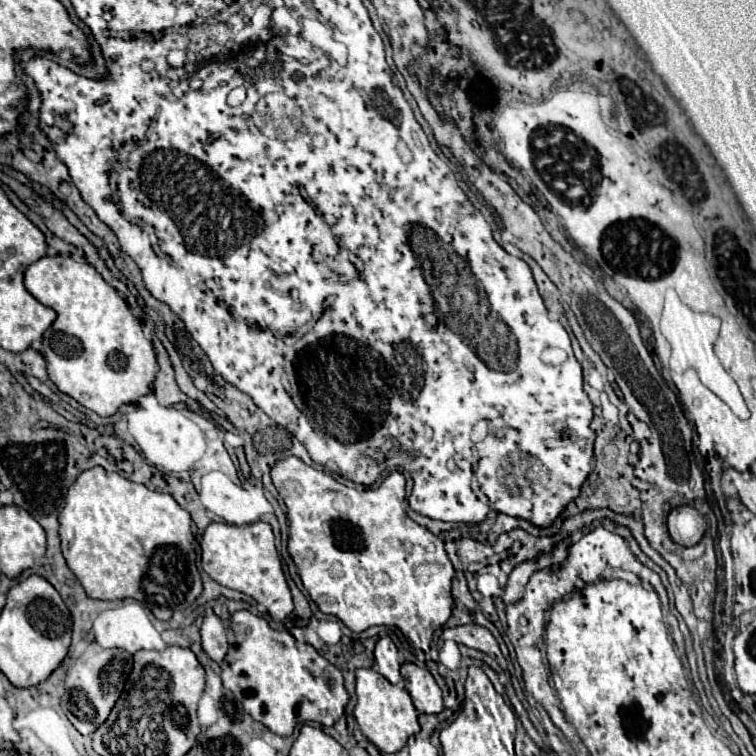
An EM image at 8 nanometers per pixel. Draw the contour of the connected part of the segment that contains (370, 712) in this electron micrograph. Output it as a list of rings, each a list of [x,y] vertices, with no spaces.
[[[372,668],[356,670],[356,696],[358,696],[358,702],[356,702],[356,708],[354,708],[354,718],[356,718],[362,734],[372,744],[376,744],[378,750],[398,752],[406,746],[406,742],[412,734],[420,732],[418,712],[412,704],[410,694],[406,692],[406,688],[390,684],[376,670],[372,670]]]

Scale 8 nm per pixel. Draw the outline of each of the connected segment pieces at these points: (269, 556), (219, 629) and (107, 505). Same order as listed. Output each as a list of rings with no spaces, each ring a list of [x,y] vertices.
[[[210,522],[200,540],[200,548],[202,568],[212,580],[226,588],[252,596],[270,612],[272,620],[284,620],[293,611],[292,594],[282,572],[270,524],[256,522],[248,526],[234,526],[226,522]]]
[[[208,614],[200,626],[200,636],[202,636],[202,648],[214,662],[222,662],[226,652],[228,652],[228,642],[226,642],[226,628],[222,626],[220,618],[216,614]]]
[[[102,466],[82,472],[70,486],[60,512],[60,544],[70,570],[90,598],[134,598],[144,602],[158,620],[170,620],[174,610],[186,610],[202,592],[190,514],[170,494],[148,490],[144,484],[136,484],[116,472],[106,472]]]

